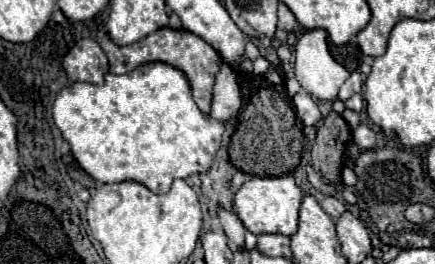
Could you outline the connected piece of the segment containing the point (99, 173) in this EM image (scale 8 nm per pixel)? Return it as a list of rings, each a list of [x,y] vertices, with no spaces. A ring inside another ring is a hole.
[[[164,62],[142,64],[134,68],[132,74],[122,76],[108,72],[102,86],[76,82],[56,96],[52,116],[64,140],[68,140],[78,164],[96,182],[136,180],[150,188],[154,194],[166,194],[176,178],[208,172],[224,134],[224,124],[220,120],[214,120],[210,114],[198,110],[196,102],[192,100],[186,76]]]

